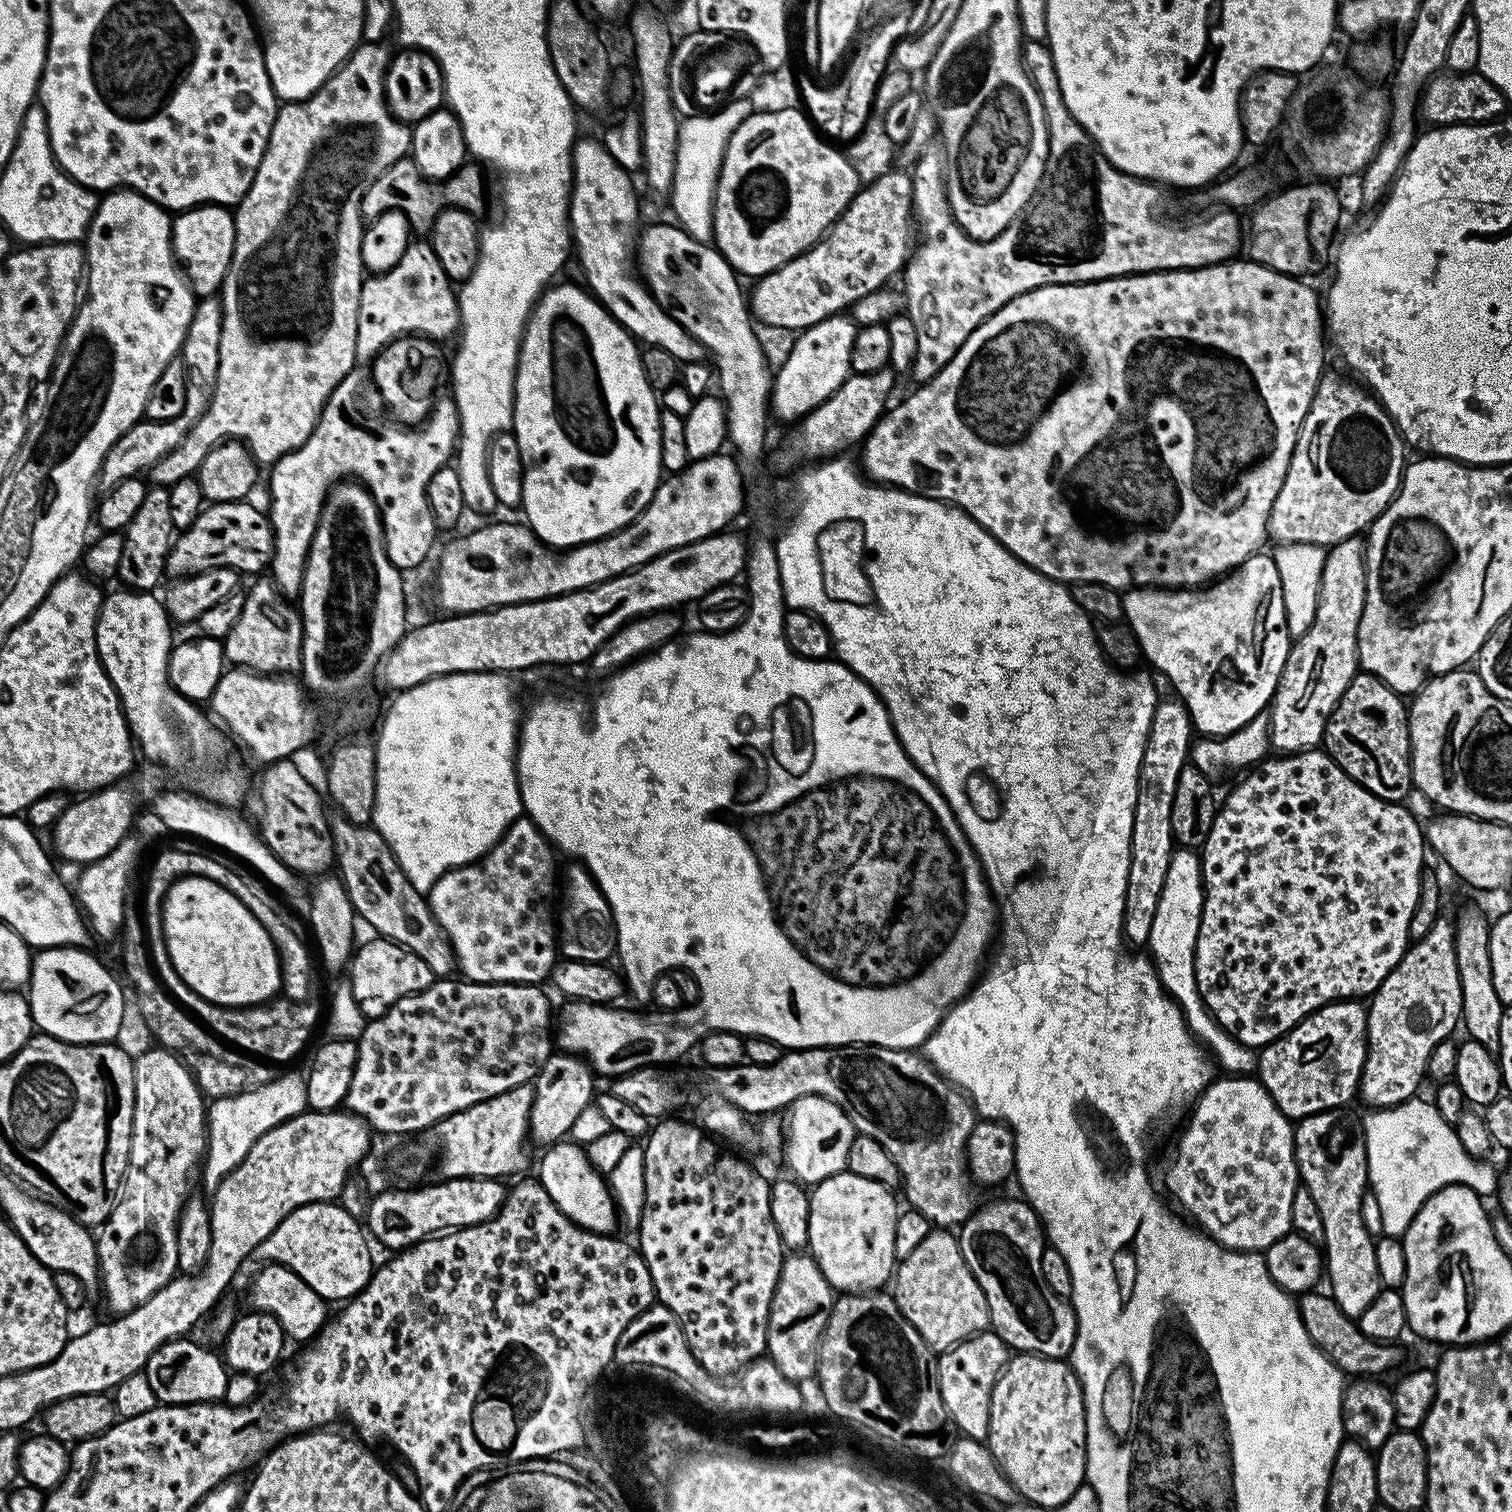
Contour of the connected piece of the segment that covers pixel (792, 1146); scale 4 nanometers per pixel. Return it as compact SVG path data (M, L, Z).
M806 1095L789 1105L786 1115L784 1158L797 1181L815 1186L847 1169L846 1154L850 1154L850 1146L858 1133L837 1104L818 1095Z

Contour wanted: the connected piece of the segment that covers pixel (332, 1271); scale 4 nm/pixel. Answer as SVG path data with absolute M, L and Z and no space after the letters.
M321 1202L303 1204L294 1209L256 1247L255 1259L285 1264L326 1302L344 1302L355 1296L372 1279L374 1263L372 1264L372 1252L368 1249L370 1240L361 1221L359 1224L346 1209L339 1208L338 1205L336 1202Z

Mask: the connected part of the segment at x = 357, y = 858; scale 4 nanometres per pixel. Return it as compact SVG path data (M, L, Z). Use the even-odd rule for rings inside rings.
M339 814L331 817L330 827L332 849L336 851L335 863L338 868L340 864L338 875L344 881L357 917L363 923L365 920L376 931L373 933L377 937L392 940L418 954L418 958L430 966L433 977L451 977L457 963L448 935L434 918L425 893L418 891L410 878L406 878L392 847L382 838L380 831L375 826L350 822Z

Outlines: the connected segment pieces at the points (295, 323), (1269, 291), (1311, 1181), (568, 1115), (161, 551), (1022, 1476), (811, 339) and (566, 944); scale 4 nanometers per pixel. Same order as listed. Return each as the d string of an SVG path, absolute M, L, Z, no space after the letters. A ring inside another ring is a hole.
M364 42L357 47L356 51L333 72L332 77L325 82L313 96L307 100L297 100L288 102L283 105L276 113L276 121L272 127L272 133L268 139L266 146L266 154L262 158L262 162L256 171L254 182L250 186L250 190L241 198L238 207L234 212L236 222L236 249L232 255L232 261L228 267L228 273L224 279L223 288L232 288L234 290L234 310L236 310L236 318L238 318L238 328L244 330L246 338L250 344L256 346L278 346L278 356L268 356L268 360L260 360L260 376L252 376L254 372L248 372L252 364L242 364L242 358L226 358L220 356L217 366L217 388L214 390L213 398L208 403L208 411L202 414L202 418L198 418L198 422L192 427L188 437L180 443L174 450L170 450L170 454L163 456L164 464L172 464L172 468L168 468L168 476L172 476L172 483L178 483L176 479L176 460L180 460L180 464L184 464L184 456L188 456L188 460L192 460L192 464L188 464L194 474L199 473L200 464L206 458L206 454L210 449L218 444L223 444L227 440L238 440L248 446L248 451L256 459L257 465L271 466L276 461L283 458L287 452L293 452L298 446L302 446L306 442L306 438L310 438L310 434L316 428L316 423L320 420L320 410L324 407L324 403L328 401L328 396L340 384L345 383L349 378L348 368L352 368L356 364L356 355L358 349L356 347L356 331L358 330L358 306L360 305L360 285L366 279L366 269L364 267L364 259L360 253L360 239L364 237L365 221L360 215L360 203L366 194L366 190L370 190L372 185L366 182L368 174L372 174L372 168L380 168L378 164L378 146L382 142L400 142L400 138L404 142L412 142L412 134L410 130L394 130L401 128L403 121L396 119L392 115L392 111L385 99L385 76L389 70L390 53L383 48L384 44L380 42ZM329 340L330 343L340 343L333 350L330 345L324 344Z
M1237 258L1237 259L1235 259L1235 260L1229 260L1229 261L1228 261L1228 263L1227 263L1227 264L1215 264L1215 265L1214 265L1214 266L1206 266L1206 267L1205 267L1205 268L1199 268L1199 269L1198 269L1198 270L1190 270L1190 269L1189 269L1189 268L1183 268L1183 269L1182 269L1182 270L1178 270L1178 271L1177 271L1177 272L1147 272L1147 273L1146 273L1146 274L1142 274L1142 275L1141 275L1141 276L1119 276L1119 277L1118 277L1118 278L1110 278L1110 279L1109 279L1109 280L1095 280L1095 281L1094 281L1094 282L1090 282L1090 283L1089 283L1089 284L1047 284L1047 285L1046 285L1046 286L1042 286L1042 287L1041 287L1041 288L1035 288L1035 289L1034 289L1034 290L1030 290L1030 291L1029 291L1029 292L1027 292L1027 293L1026 293L1026 294L1022 294L1022 295L1021 295L1021 296L1019 296L1019 297L1018 297L1018 298L1014 298L1014 299L1013 299L1013 300L1011 300L1011 301L1010 301L1010 302L1006 302L1006 306L1002 306L1002 307L1001 307L1001 308L1000 308L1000 309L999 309L999 310L998 310L998 311L996 311L996 312L995 312L995 314L994 314L994 315L993 315L993 316L991 316L991 317L990 317L990 319L989 319L989 320L984 320L984 321L982 321L982 322L981 322L981 323L980 323L980 324L977 324L977 326L976 326L976 329L974 329L974 331L972 331L972 332L971 332L971 333L970 333L970 335L968 335L968 337L967 337L967 338L966 338L966 342L965 342L965 343L964 343L964 345L962 345L962 346L961 346L961 347L960 347L960 349L959 349L959 350L957 350L957 351L956 351L956 353L955 353L955 354L954 354L954 358L950 358L950 362L949 362L949 363L948 363L948 364L947 364L947 365L946 365L946 366L945 366L945 367L944 367L944 369L942 369L942 371L940 371L940 372L939 372L939 374L937 374L937 376L935 376L935 377L934 377L934 378L933 378L933 380L929 380L929 381L928 381L928 383L927 383L927 384L921 384L921 385L919 385L919 387L917 387L917 388L916 388L916 389L915 389L915 390L916 390L916 391L917 391L917 392L912 392L912 393L910 393L910 394L909 394L909 396L908 396L908 397L906 397L906 398L905 398L905 400L904 400L904 401L902 401L902 402L901 402L901 404L896 404L896 403L893 403L893 404L892 404L892 405L891 405L891 407L889 407L889 408L888 408L888 409L887 409L887 411L885 411L885 413L884 413L884 415L883 415L883 416L881 416L881 417L880 417L880 421L878 421L878 422L877 422L877 423L876 423L876 424L875 424L875 425L874 425L874 427L872 427L872 431L871 431L871 432L869 432L869 433L868 433L868 435L867 435L867 437L866 437L866 439L865 439L865 440L864 440L864 441L863 441L863 444L862 444L862 449L863 449L863 448L864 448L864 468L865 468L865 469L864 469L864 468L863 468L863 471L864 471L864 472L865 472L865 473L867 473L867 472L866 472L866 471L868 471L868 472L869 472L869 474L868 474L868 473L867 473L867 475L868 475L868 476L869 476L869 477L871 477L871 479L872 479L872 480L873 480L873 481L876 481L876 482L879 482L879 483L880 483L880 484L881 484L881 485L884 485L884 486L891 486L891 487L894 487L894 488L898 488L898 489L901 489L901 490L903 490L903 491L905 491L905 492L915 492L915 493L916 493L916 495L917 495L917 496L925 496L925 497L926 497L926 498L930 498L930 499L931 499L931 500L943 500L943 501L944 501L944 503L945 503L945 504L947 504L947 505L949 505L949 506L951 506L951 507L953 507L953 508L961 508L961 509L962 509L962 510L963 510L963 512L965 512L965 514L966 514L966 515L967 515L967 516L969 516L969 517L970 517L970 518L974 518L974 522L978 522L978 526L982 526L982 527L983 527L983 528L985 528L985 530L986 530L986 531L987 531L987 532L988 532L988 533L989 533L989 534L991 534L991 536L992 536L992 537L993 537L993 538L994 538L994 539L996 539L996 541L997 541L997 542L999 542L999 544L1001 544L1001 546L1002 546L1002 547L1003 547L1003 548L1005 548L1005 549L1006 549L1006 550L1010 550L1010 554L1014 554L1014 558L1018 558L1018 559L1019 559L1019 560L1020 560L1020 561L1021 561L1021 562L1023 562L1023 564L1025 564L1025 565L1026 565L1026 566L1030 566L1030 567L1031 567L1031 568L1032 568L1032 569L1033 569L1033 570L1035 570L1035 572L1041 572L1041 574L1043 574L1043 575L1044 575L1044 576L1045 576L1045 577L1046 577L1046 578L1050 578L1050 579L1051 579L1051 580L1055 580L1055 581L1057 581L1057 582L1063 582L1063 583L1064 583L1064 584L1065 584L1065 585L1068 585L1068 586L1071 586L1071 585L1074 585L1074 584L1100 584L1100 585L1101 585L1101 586L1103 586L1103 587L1106 587L1106 588L1110 588L1110 589L1113 589L1113 590L1131 590L1131 589L1133 589L1133 588L1135 588L1135 587L1137 587L1137 586L1159 586L1159 587L1160 587L1160 588L1161 588L1161 589L1164 589L1164 590L1179 590L1179 589L1181 589L1181 588L1196 588L1196 587L1197 587L1197 586L1204 586L1204 585L1207 585L1207 584L1208 584L1208 583L1209 583L1209 582L1212 582L1212 581L1215 581L1215 580L1216 580L1216 579L1217 579L1217 578L1220 578L1220 577L1223 577L1223 576L1224 576L1224 575L1225 575L1225 574L1227 574L1227 573L1229 573L1229 572L1231 572L1231 571L1232 571L1232 569L1234 569L1234 568L1236 568L1236 567L1237 567L1237 566L1238 566L1238 565L1239 565L1239 564L1241 564L1241 563L1242 563L1242 562L1246 562L1246 561L1247 561L1247 560L1248 560L1248 559L1249 559L1249 558L1251 558L1251 557L1252 557L1252 556L1254 556L1254 555L1257 555L1257 553L1259 553L1259 552L1260 552L1260 551L1261 551L1261 549L1263 549L1263 548L1260 548L1260 547L1262 547L1262 546L1263 546L1263 544L1264 544L1264 540L1265 540L1265 541L1267 541L1267 540L1268 540L1268 539L1269 539L1269 535L1268 535L1268 519L1269 519L1269 518L1270 518L1270 510L1271 510L1271 509L1272 509L1272 507L1273 507L1273 506L1274 506L1274 498L1278 498L1278 490L1282 490L1282 482L1283 482L1283 481L1284 481L1284 479L1285 479L1285 478L1286 478L1286 470L1287 470L1287 469L1288 469L1288 467L1289 467L1289 466L1290 466L1290 458L1291 458L1291 457L1292 457L1292 455L1293 455L1293 454L1294 454L1294 446L1295 446L1295 445L1296 445L1296 439L1297 439L1297 438L1298 438L1298 434L1299 434L1299 433L1300 433L1300 427L1301 427L1301 426L1302 426L1302 422L1303 422L1303 421L1304 421L1304 419L1305 419L1305 418L1306 418L1306 414L1307 414L1307 413L1308 413L1308 411L1309 411L1309 410L1310 410L1310 402L1311 402L1311 401L1312 401L1312 399L1313 399L1313 398L1314 398L1314 394L1315 394L1315 393L1316 393L1316 387L1317 387L1317 386L1318 386L1318 382L1319 382L1319 381L1320 381L1320 378L1321 378L1321 376L1323 376L1323 375L1325 375L1325 372L1326 372L1326 368L1324 368L1324 336L1325 336L1325 340L1326 340L1326 316L1325 316L1325 313L1324 313L1324 312L1323 312L1323 311L1322 311L1322 300L1321 300L1321 297L1320 297L1320 300L1319 300L1319 298L1318 298L1318 297L1316 297L1316 292L1315 292L1315 290L1314 290L1314 289L1312 289L1312 288L1311 288L1311 286L1310 286L1310 285L1308 285L1308 284L1304 284L1304 283L1308 283L1308 282L1305 282L1305 281L1304 281L1304 280L1303 280L1303 279L1300 279L1300 278L1297 278L1297 277L1294 277L1294 276L1283 276L1283 274L1281 274L1281 272L1275 272L1275 271L1274 271L1274 269L1272 269L1272 268L1268 268L1268 267L1266 267L1266 266L1265 266L1265 264L1258 264L1258 263L1255 263L1255 262L1253 262L1253 261L1252 261L1252 260L1251 260L1251 259L1248 259L1248 258Z
M1336 1110L1319 1112L1295 1125L1296 1166L1303 1187L1308 1188L1317 1204L1318 1214L1321 1215L1324 1227L1322 1256L1326 1261L1326 1280L1332 1283L1330 1295L1347 1316L1358 1318L1362 1310L1366 1310L1366 1306L1370 1306L1370 1302L1378 1298L1382 1281L1380 1281L1380 1260L1376 1257L1377 1241L1368 1233L1362 1222L1362 1198L1369 1187L1368 1155L1364 1137L1357 1129L1355 1132L1352 1128L1343 1128L1340 1125L1340 1115L1341 1113Z
M553 1054L537 1074L534 1081L532 1109L528 1119L531 1139L543 1146L551 1146L563 1141L571 1133L574 1122L578 1122L578 1114L590 1107L594 1100L592 1092L594 1072L579 1055Z
M149 487L146 498L142 498L142 507L128 523L122 535L124 546L118 569L118 580L128 590L152 592L166 576L166 569L174 543L174 527L170 516L169 489L167 487Z
M1016 1354L1005 1364L992 1387L988 1418L988 1453L1021 1497L1040 1508L1059 1509L1085 1483L1086 1410L1080 1380L1067 1359Z
M847 315L829 316L827 320L803 329L796 340L796 345L788 352L780 373L775 373L771 381L770 408L780 420L799 421L816 408L852 372L850 350L854 346L857 325Z
M572 862L568 869L562 872L562 900L564 909L558 912L558 940L562 945L565 957L594 962L595 964L607 961L608 955L616 952L616 942L612 935L612 909L604 901L600 887L596 885L587 868L579 862Z

